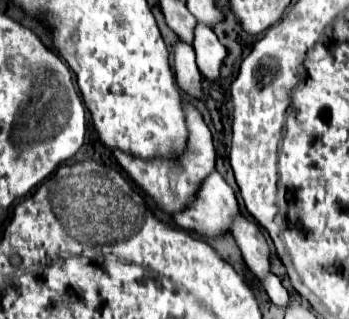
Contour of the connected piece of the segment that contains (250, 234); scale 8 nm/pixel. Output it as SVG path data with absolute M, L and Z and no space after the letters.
M239 216L233 224L233 238L241 248L243 260L249 266L249 270L259 278L267 278L271 274L271 260L269 260L269 244L265 236L261 234L259 226L247 220L245 216Z

